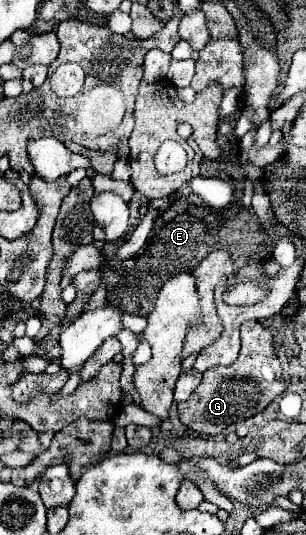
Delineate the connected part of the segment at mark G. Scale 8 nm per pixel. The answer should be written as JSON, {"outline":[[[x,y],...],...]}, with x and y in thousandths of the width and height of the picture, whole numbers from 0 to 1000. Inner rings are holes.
{"outline":[[[810,598],[784,609],[791,650],[765,680],[745,688],[686,688],[667,695],[654,721],[608,751],[582,751],[588,785],[654,811],[725,811],[752,793],[817,781],[856,770],[902,740],[935,733],[915,677],[889,654],[889,624],[837,598]]]}

